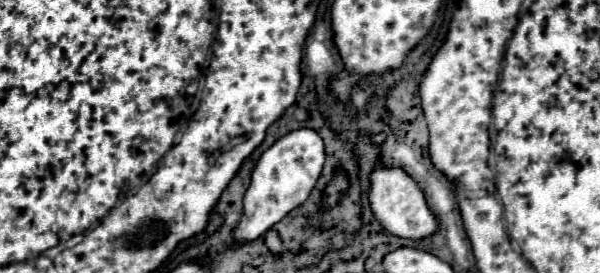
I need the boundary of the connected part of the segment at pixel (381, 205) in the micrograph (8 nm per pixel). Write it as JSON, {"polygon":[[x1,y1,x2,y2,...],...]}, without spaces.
{"polygon":[[379,168,377,172,373,172,371,174,369,202,371,202,373,216,383,224,383,228,387,232,391,232,395,236,411,238,411,240,421,240,421,238,431,236,437,230,437,220,431,214,421,188,403,170]]}

